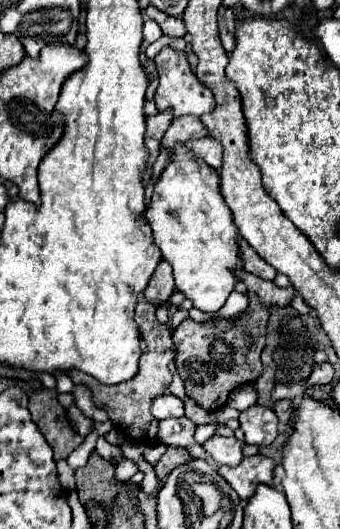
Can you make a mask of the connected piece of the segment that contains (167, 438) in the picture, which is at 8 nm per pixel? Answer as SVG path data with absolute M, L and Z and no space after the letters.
M187 416L163 420L163 422L159 424L159 438L161 438L165 444L187 448L195 458L203 458L203 460L211 462L209 456L207 456L207 452L203 450L203 446L199 446L199 444L195 442L195 424L193 424Z

